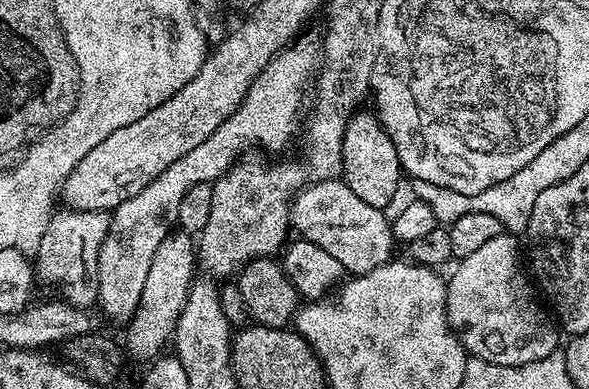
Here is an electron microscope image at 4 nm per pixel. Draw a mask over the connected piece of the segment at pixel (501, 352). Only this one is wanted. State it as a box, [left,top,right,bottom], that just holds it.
[446,231,558,367]

